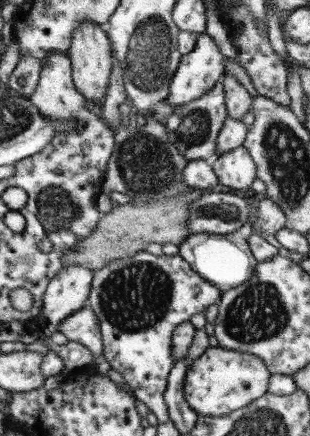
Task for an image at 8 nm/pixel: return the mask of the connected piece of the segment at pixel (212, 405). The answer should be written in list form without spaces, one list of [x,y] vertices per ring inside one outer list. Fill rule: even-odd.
[[[208,347],[189,367],[185,397],[200,415],[221,416],[239,410],[269,392],[272,374],[261,357],[225,347]]]

